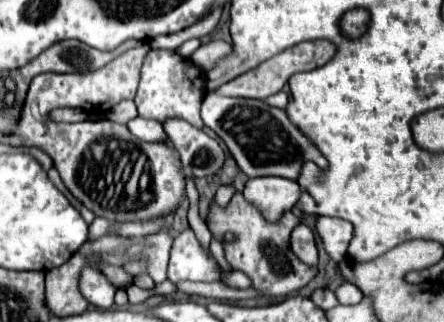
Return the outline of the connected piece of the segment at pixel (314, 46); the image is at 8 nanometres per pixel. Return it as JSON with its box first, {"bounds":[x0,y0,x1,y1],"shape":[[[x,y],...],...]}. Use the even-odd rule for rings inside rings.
{"bounds":[218,40,336,100],"shape":[[[314,40],[314,42],[302,42],[296,44],[280,54],[276,54],[274,58],[270,58],[268,62],[262,62],[260,66],[248,70],[246,74],[240,74],[238,78],[222,84],[218,88],[218,94],[222,96],[238,96],[238,98],[256,98],[256,100],[264,100],[276,92],[280,92],[284,88],[284,84],[288,82],[288,78],[294,72],[302,72],[302,70],[314,70],[324,66],[326,62],[330,62],[330,58],[336,54],[336,46],[330,40]]]}

